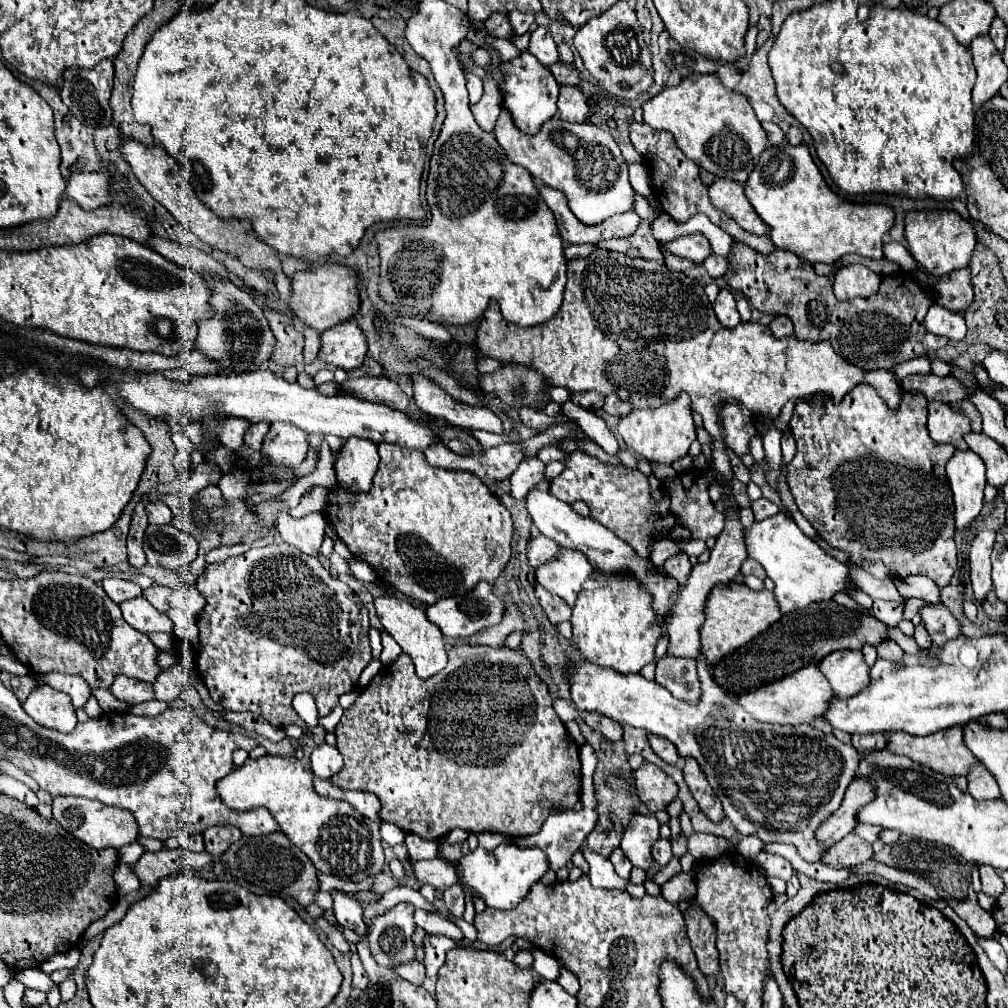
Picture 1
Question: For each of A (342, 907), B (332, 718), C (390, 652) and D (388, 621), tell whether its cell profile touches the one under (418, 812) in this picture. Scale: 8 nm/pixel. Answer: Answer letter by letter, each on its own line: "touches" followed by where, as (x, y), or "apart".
A: apart
B: touches (339, 721)
C: touches (394, 660)
D: touches (415, 669)

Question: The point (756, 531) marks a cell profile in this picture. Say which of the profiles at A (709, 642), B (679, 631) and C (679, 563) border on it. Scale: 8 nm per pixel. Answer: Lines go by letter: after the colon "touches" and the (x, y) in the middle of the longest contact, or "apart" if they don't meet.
A: touches (777, 603)
B: touches (745, 543)
C: apart

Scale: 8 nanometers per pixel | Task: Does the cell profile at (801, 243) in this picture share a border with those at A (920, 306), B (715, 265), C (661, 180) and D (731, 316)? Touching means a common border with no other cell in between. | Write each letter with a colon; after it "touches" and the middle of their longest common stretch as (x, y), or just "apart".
A: touches (796, 255)
B: apart
C: touches (771, 241)
D: apart

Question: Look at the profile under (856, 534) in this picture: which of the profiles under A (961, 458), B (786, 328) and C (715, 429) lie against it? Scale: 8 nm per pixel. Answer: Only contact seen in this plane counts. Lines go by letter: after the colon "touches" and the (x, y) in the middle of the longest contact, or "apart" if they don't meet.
A: touches (950, 487)
B: apart
C: touches (876, 391)

